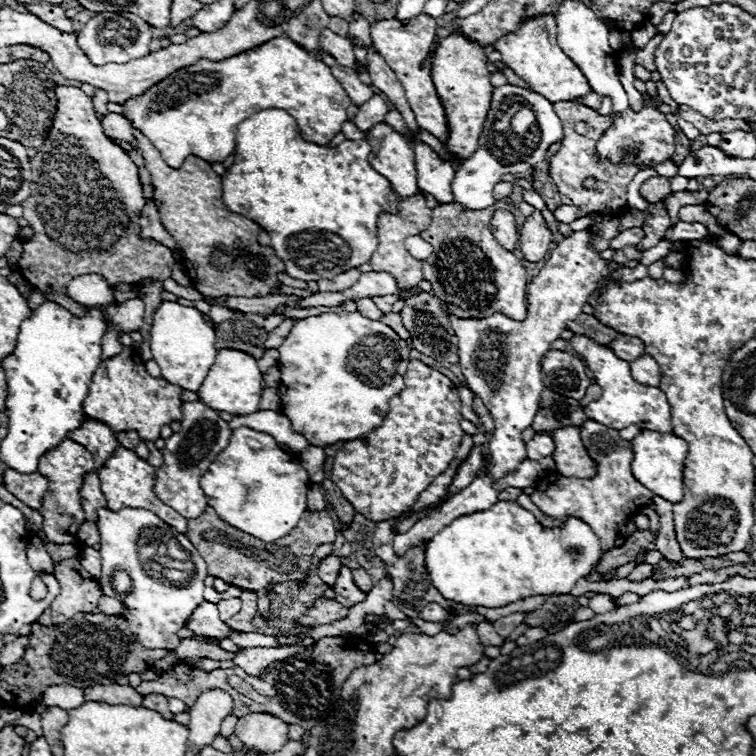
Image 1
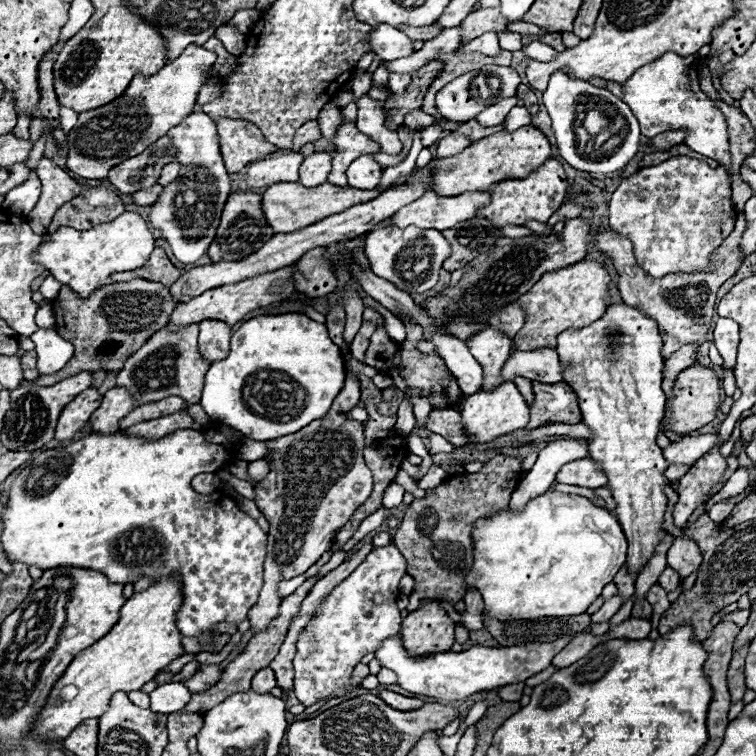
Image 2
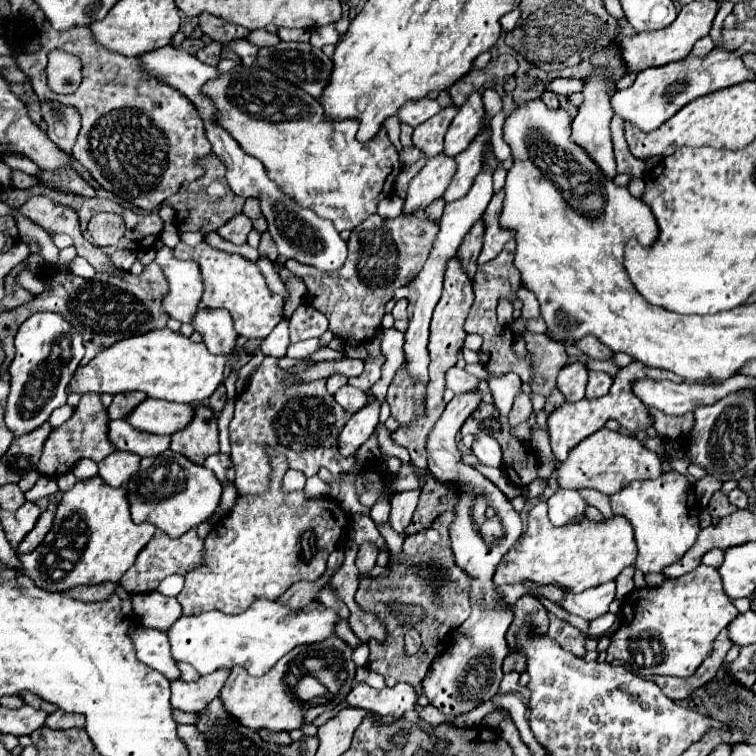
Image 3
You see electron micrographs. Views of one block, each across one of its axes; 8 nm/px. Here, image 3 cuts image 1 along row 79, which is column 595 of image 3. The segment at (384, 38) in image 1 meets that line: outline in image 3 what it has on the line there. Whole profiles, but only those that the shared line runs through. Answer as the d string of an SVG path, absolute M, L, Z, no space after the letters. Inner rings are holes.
M632 362L624 368L618 370L618 374L614 376L614 384L612 388L608 390L608 394L600 396L600 398L582 398L578 402L572 402L572 404L562 404L560 408L556 408L550 416L548 416L548 426L550 426L550 444L552 444L552 452L556 454L558 460L566 460L566 454L576 446L580 444L584 438L588 438L590 434L594 434L596 430L600 430L604 426L606 420L614 418L620 422L620 426L628 432L628 434L636 434L640 430L646 430L652 424L652 416L648 412L648 406L632 392L632 384L636 380L642 380L642 378L656 378L656 380L682 380L678 378L676 374L672 372L664 372L664 370L654 370L654 368L648 368L646 364L640 364L640 362Z

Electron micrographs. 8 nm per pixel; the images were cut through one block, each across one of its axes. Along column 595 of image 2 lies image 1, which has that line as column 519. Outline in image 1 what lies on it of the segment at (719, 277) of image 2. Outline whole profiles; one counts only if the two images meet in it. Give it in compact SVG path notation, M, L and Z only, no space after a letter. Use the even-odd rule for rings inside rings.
M534 210L530 216L524 218L518 242L520 242L518 248L526 260L538 262L546 256L548 246L552 244L552 232L548 230L540 210Z

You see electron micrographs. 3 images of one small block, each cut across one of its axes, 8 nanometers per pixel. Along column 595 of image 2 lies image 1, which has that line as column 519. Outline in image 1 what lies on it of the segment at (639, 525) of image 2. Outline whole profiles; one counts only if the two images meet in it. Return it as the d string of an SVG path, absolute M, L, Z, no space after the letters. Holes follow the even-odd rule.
M590 230L574 232L550 252L546 266L528 284L528 318L524 322L512 320L504 314L478 320L458 318L448 312L452 328L456 330L460 368L466 384L482 398L496 424L488 440L488 472L494 478L502 478L510 470L516 470L520 460L526 458L522 430L532 426L544 390L540 358L550 350L550 344L560 332L566 330L566 324L582 312L582 304L586 304L588 296L598 288L602 276L608 274L600 252L588 246L588 234Z

